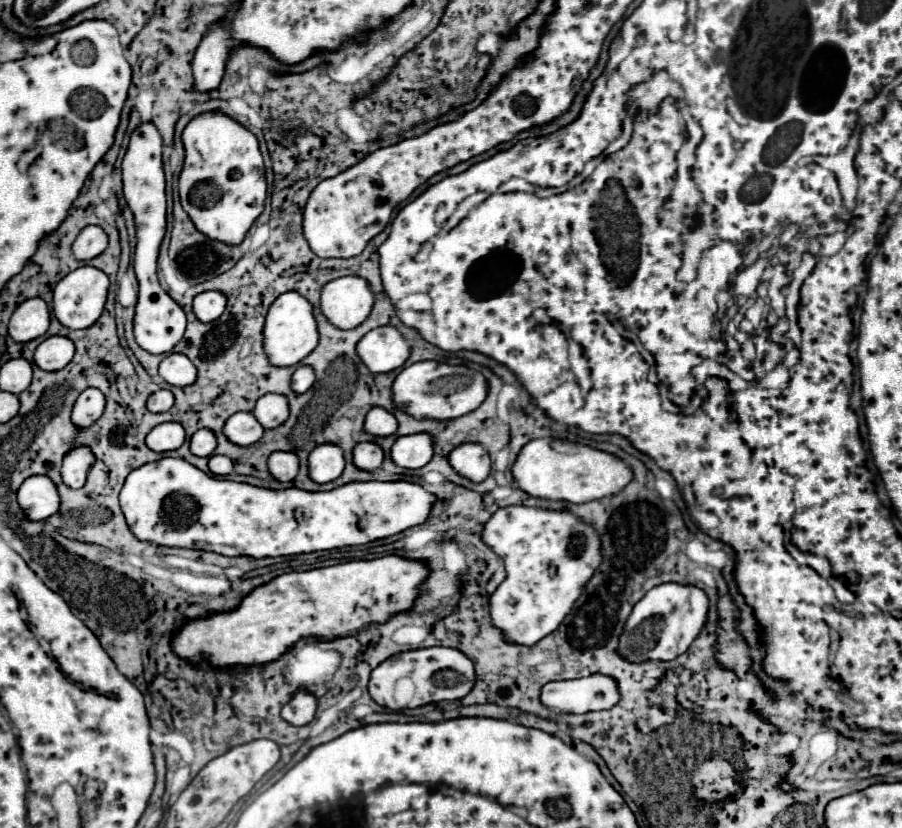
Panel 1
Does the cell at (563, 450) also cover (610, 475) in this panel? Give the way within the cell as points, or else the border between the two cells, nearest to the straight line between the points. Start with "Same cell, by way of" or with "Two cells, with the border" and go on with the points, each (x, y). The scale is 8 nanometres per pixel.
Same cell, by way of (590, 459)

